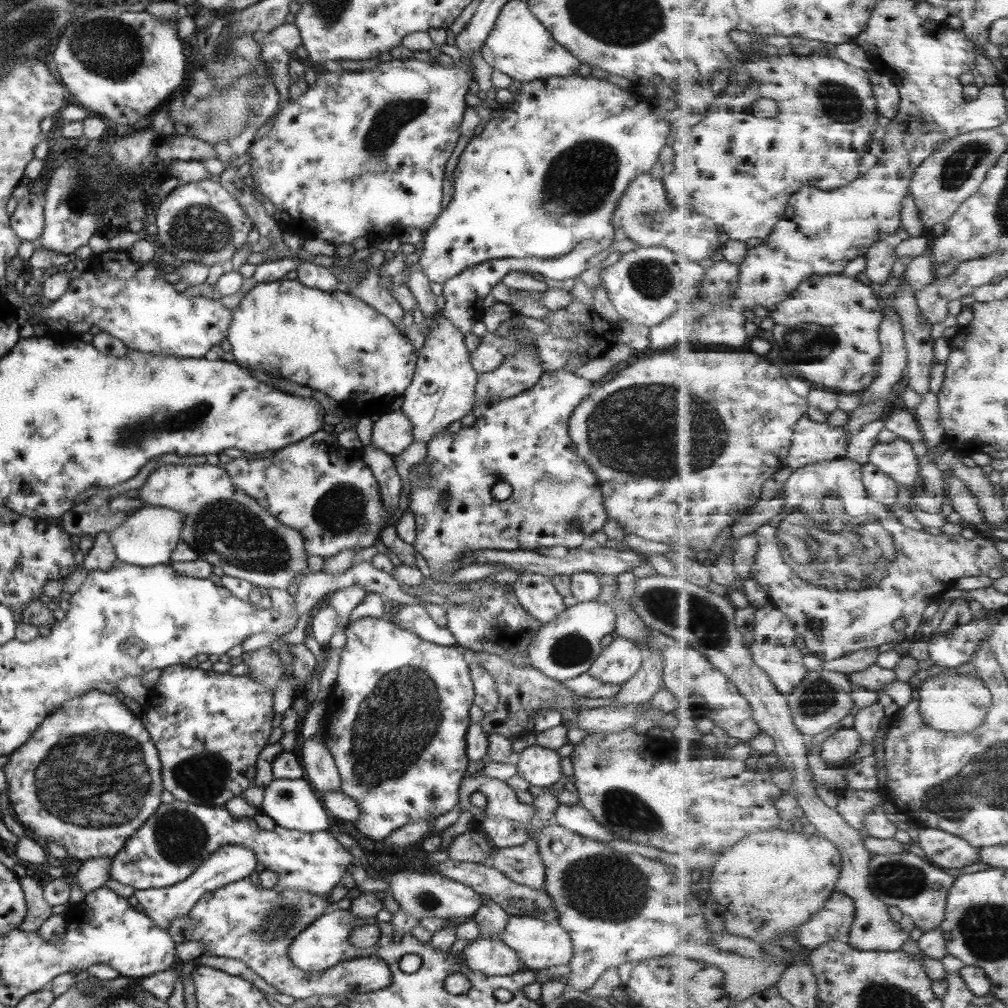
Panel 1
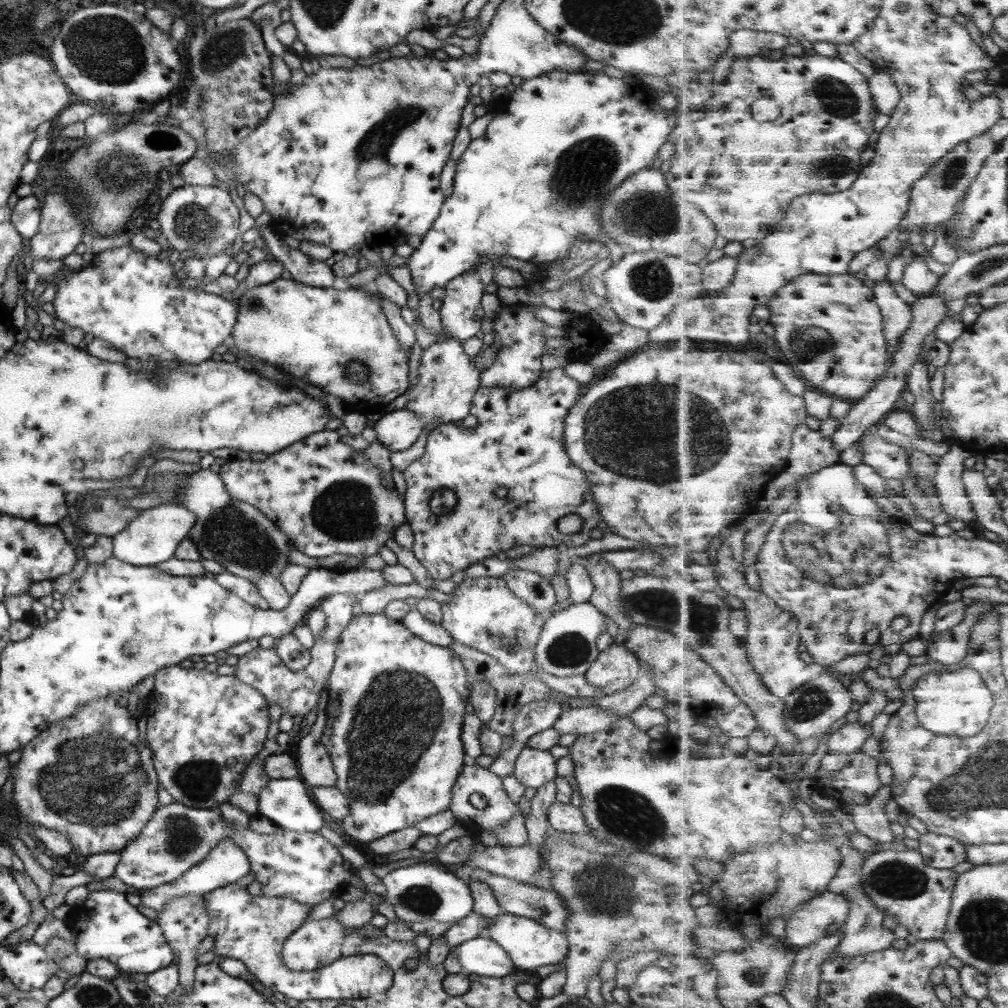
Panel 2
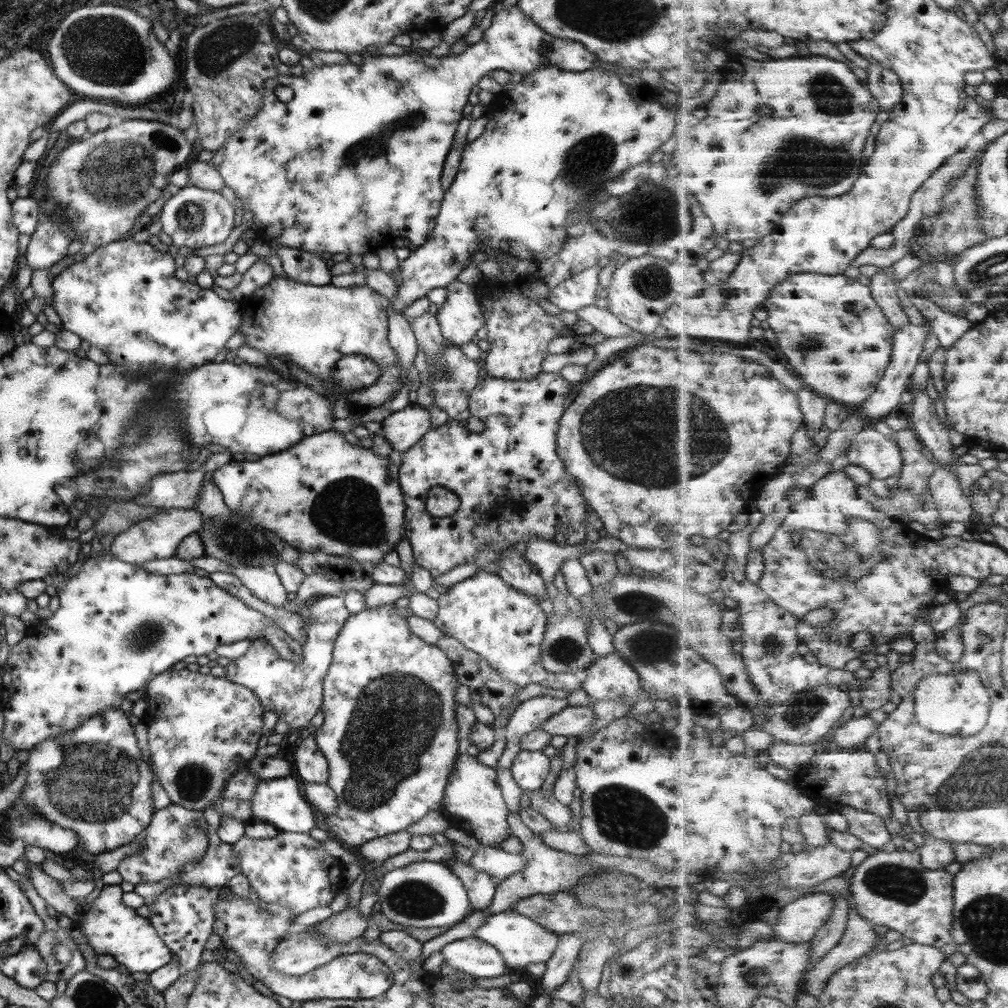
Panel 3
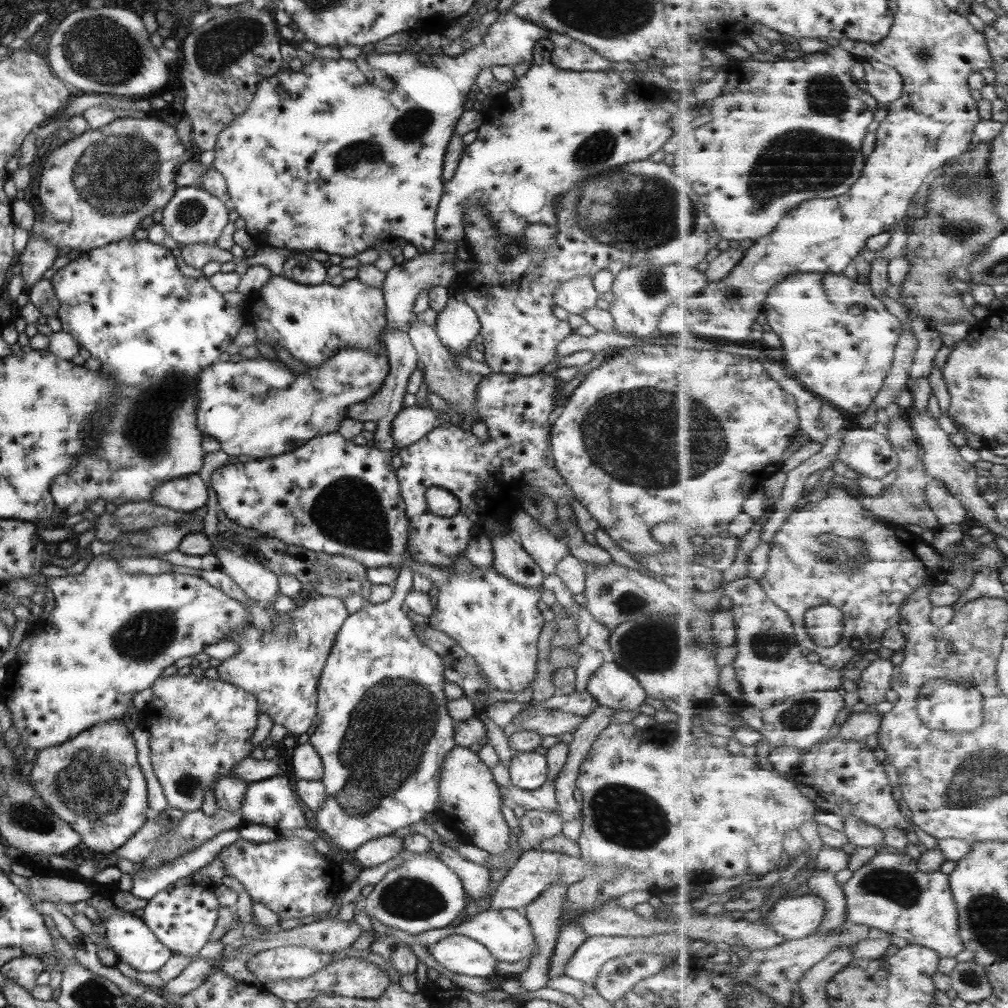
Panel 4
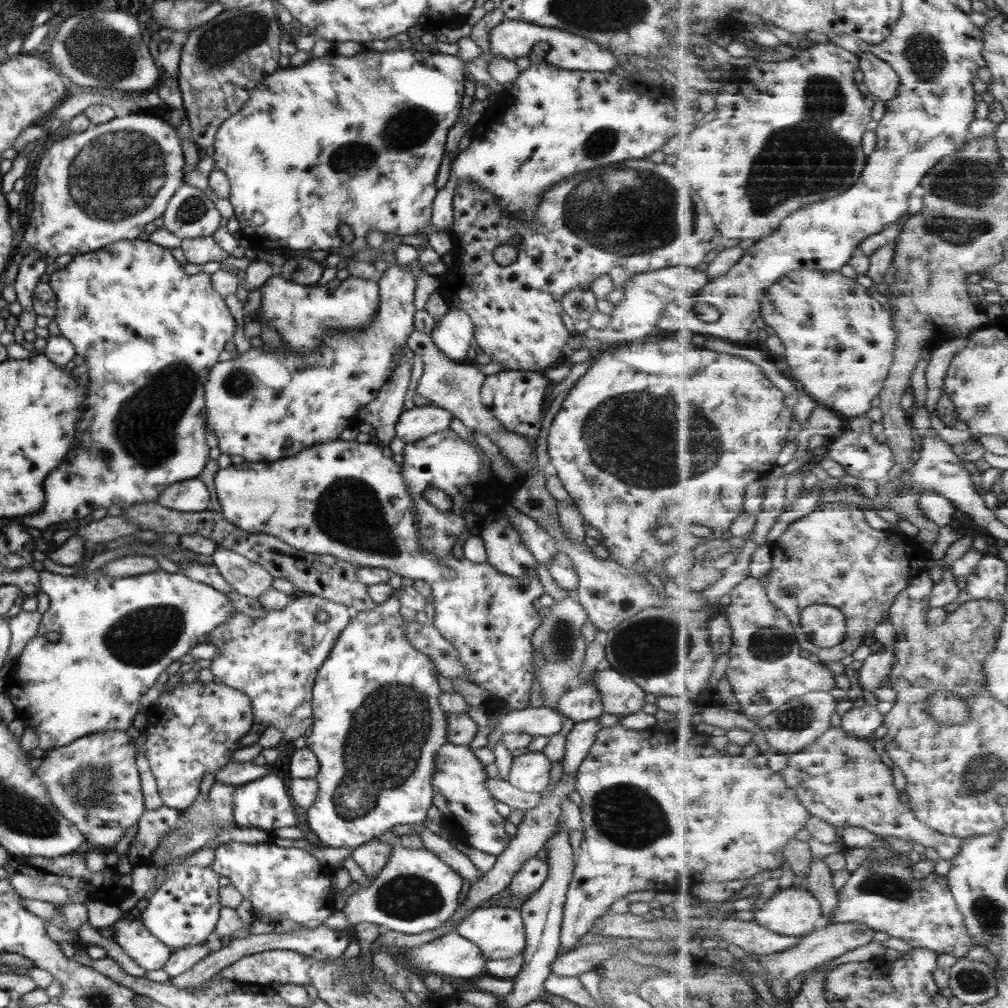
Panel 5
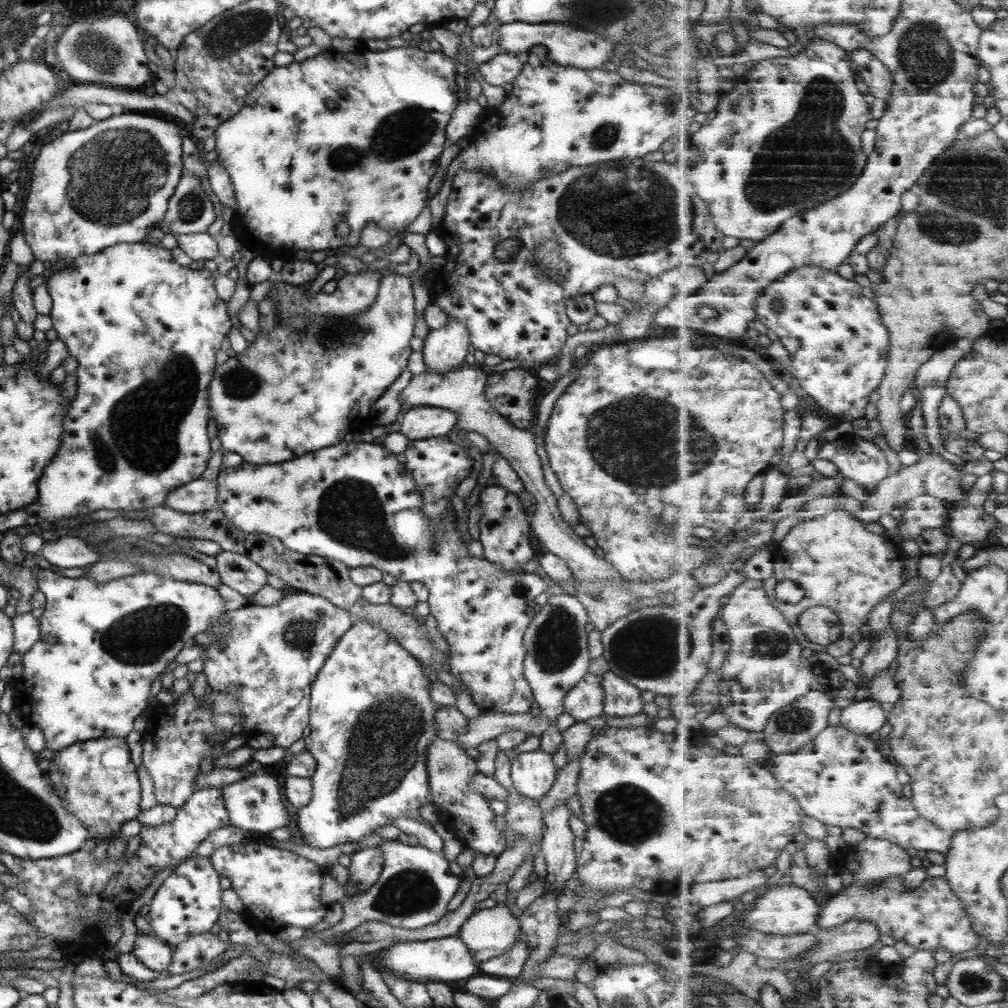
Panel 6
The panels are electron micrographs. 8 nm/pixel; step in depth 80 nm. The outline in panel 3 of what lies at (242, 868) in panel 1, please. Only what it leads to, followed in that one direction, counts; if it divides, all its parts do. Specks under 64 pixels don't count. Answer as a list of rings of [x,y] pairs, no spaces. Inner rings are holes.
[[[220,798],[211,801],[207,808],[204,808],[201,815],[207,825],[207,848],[202,859],[185,870],[185,873],[167,888],[173,886],[201,886],[207,890],[218,890],[225,887],[229,880],[241,874],[239,863],[232,855],[232,847],[218,839],[216,830],[220,825],[221,817],[211,810],[221,801]]]

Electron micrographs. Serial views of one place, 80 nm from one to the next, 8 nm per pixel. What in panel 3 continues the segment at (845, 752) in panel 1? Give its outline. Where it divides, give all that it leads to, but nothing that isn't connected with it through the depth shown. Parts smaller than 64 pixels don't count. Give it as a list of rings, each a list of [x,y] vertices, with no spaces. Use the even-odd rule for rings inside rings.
[[[866,715],[853,717],[837,726],[831,742],[841,749],[863,747],[869,736],[877,734],[878,727],[879,725]]]

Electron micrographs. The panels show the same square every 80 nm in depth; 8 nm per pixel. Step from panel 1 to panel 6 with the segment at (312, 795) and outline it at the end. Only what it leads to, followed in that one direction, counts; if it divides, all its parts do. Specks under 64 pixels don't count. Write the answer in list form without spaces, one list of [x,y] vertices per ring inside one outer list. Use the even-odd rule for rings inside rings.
[[[259,771],[255,774],[249,774],[219,789],[227,813],[228,824],[233,828],[264,837],[264,834],[270,830],[285,826],[289,820],[289,814],[283,807],[283,796],[281,796],[279,784],[266,772]]]

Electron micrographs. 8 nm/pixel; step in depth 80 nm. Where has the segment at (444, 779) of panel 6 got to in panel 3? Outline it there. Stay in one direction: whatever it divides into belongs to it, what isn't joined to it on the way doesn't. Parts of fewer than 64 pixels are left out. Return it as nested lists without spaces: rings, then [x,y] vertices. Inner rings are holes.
[[[457,753],[454,756],[451,770],[443,789],[441,801],[441,809],[449,814],[450,826],[471,832],[472,838],[483,846],[500,848],[499,844],[511,834],[506,823],[508,808],[502,799],[499,785],[496,783],[494,769],[481,764],[474,756]]]

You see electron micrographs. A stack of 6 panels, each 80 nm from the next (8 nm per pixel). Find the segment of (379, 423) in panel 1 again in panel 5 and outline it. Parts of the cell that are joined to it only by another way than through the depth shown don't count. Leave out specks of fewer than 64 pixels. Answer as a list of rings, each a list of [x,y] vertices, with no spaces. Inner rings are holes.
[[[423,406],[401,412],[394,436],[401,442],[413,443],[431,434],[449,429],[452,415],[443,408]]]

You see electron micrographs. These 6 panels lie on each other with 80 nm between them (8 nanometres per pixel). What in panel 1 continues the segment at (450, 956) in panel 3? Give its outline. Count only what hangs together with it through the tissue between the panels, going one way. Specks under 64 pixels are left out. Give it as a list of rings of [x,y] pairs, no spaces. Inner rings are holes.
[[[477,937],[462,952],[462,959],[471,972],[480,972],[485,976],[507,976],[525,970],[517,955],[498,938]]]

